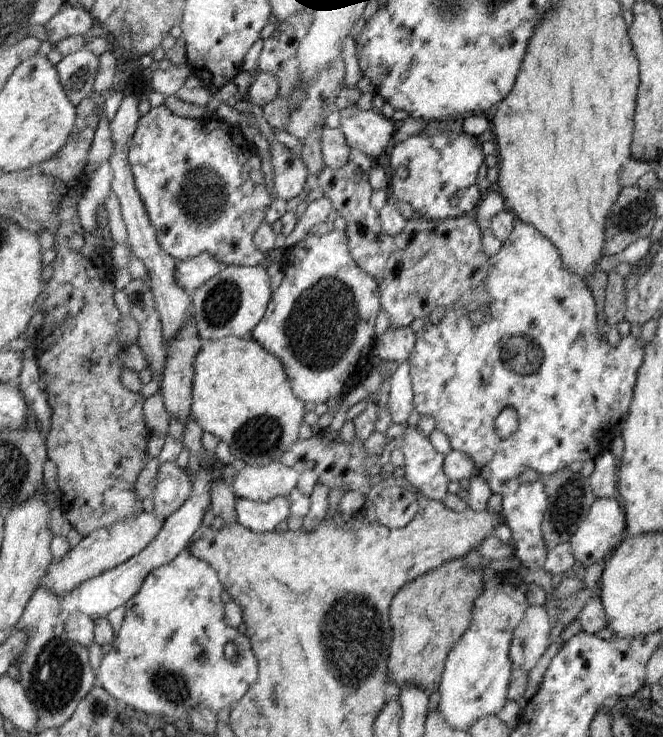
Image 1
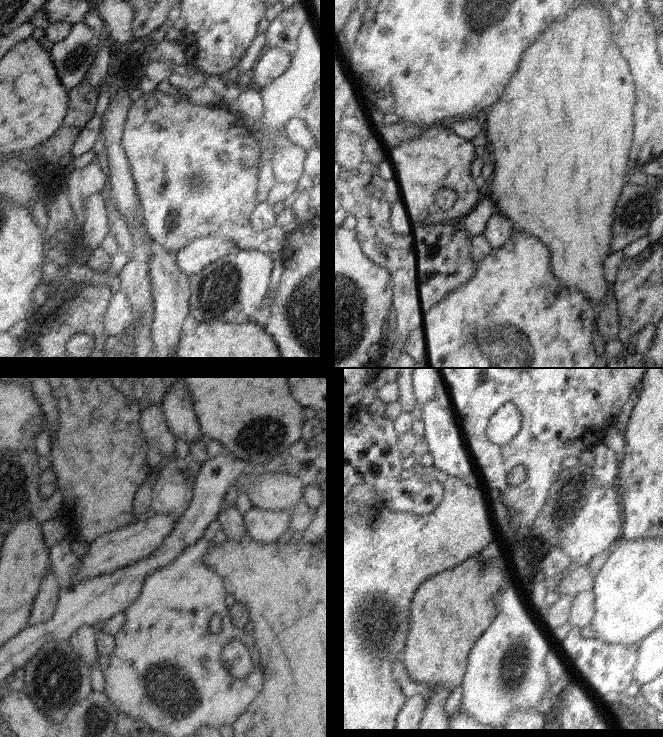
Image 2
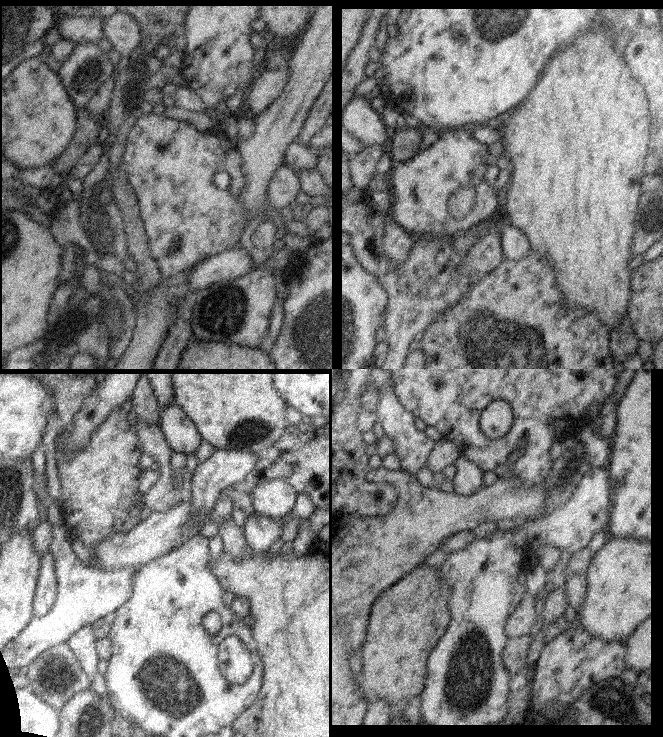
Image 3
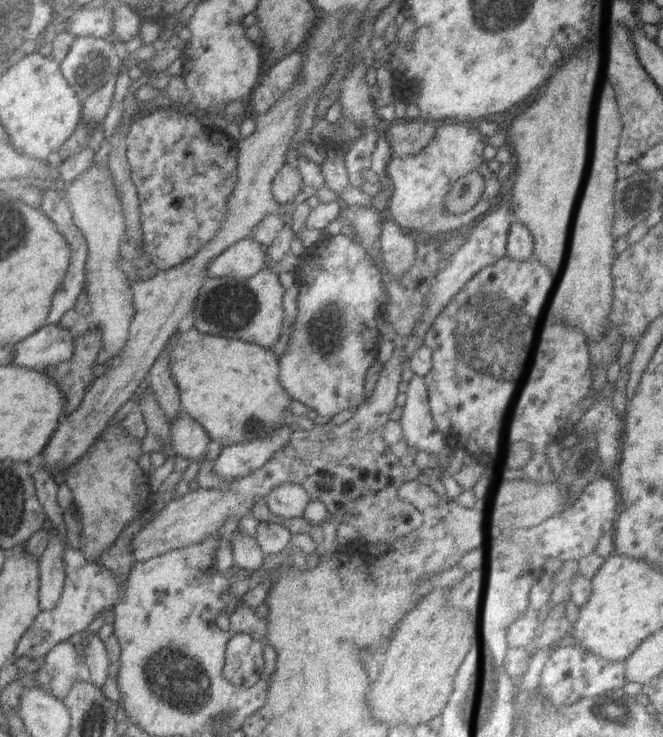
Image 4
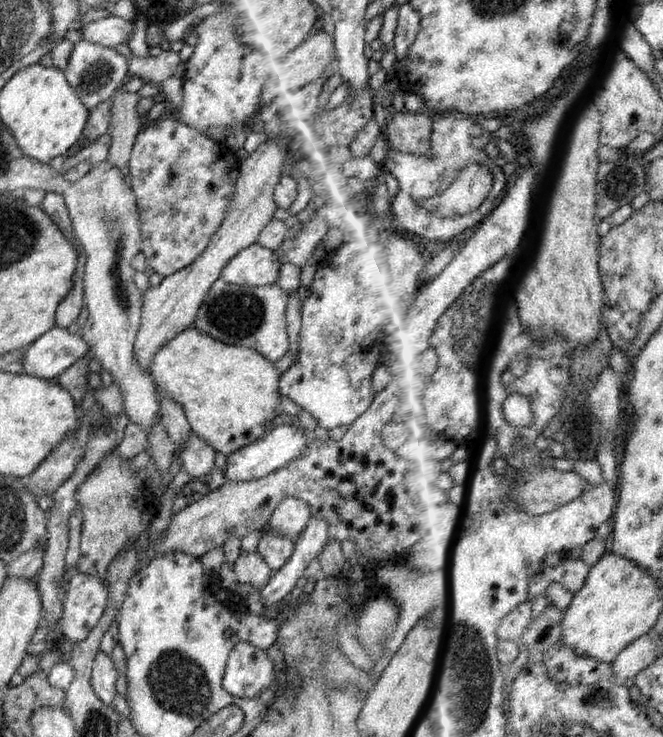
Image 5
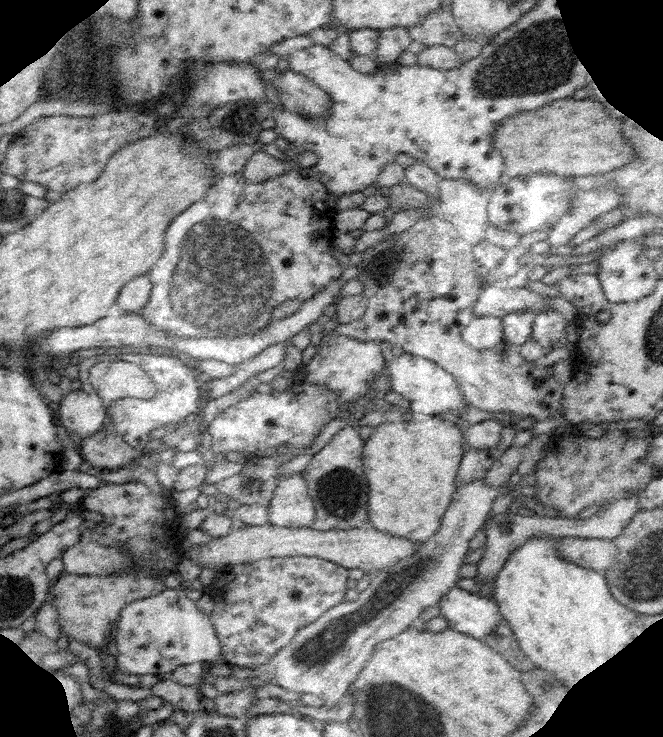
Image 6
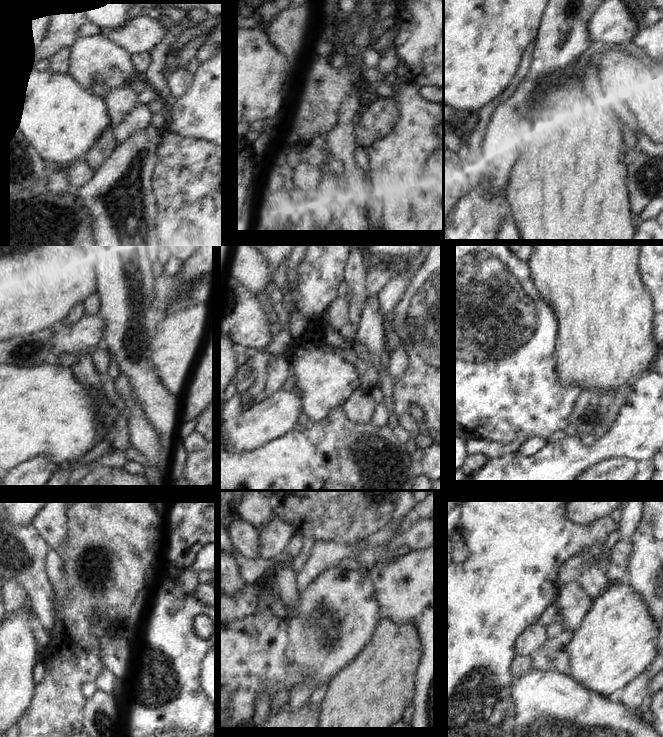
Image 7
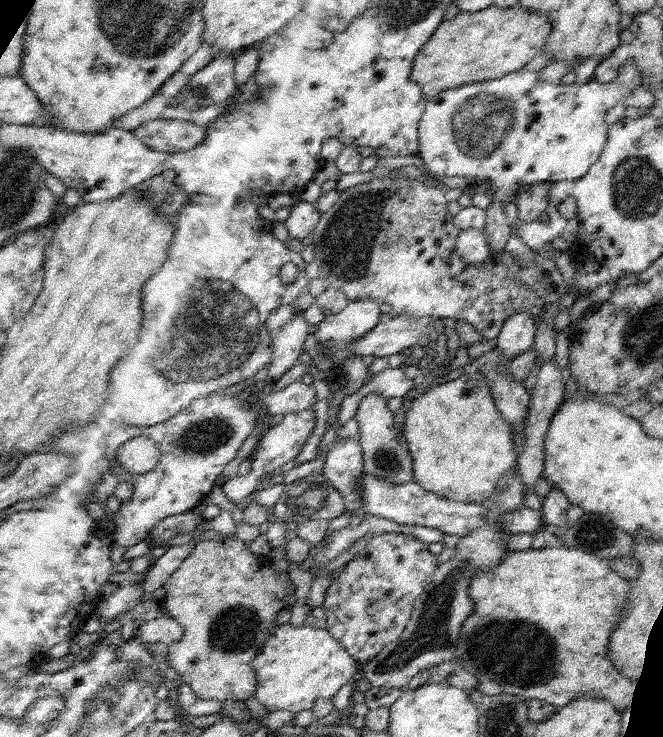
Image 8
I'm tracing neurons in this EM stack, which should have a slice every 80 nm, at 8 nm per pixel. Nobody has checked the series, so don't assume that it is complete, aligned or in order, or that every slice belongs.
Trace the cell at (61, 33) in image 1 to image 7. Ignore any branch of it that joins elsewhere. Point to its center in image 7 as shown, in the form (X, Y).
(140, 36)

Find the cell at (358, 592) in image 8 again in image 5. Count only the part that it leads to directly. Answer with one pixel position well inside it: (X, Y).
(183, 180)

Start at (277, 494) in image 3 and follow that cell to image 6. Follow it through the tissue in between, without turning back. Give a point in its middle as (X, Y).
(482, 333)

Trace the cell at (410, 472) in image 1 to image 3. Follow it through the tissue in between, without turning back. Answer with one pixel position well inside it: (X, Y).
(413, 448)

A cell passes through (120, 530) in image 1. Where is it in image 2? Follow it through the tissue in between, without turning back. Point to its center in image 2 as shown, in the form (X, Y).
(125, 546)

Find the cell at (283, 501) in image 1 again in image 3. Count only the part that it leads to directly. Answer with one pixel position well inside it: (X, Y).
(260, 532)

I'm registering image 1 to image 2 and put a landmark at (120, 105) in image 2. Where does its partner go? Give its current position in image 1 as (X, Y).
(125, 120)

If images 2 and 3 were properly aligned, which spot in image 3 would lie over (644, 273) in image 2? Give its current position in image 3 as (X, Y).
(658, 281)

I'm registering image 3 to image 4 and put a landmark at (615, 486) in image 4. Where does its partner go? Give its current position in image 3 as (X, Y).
(610, 476)

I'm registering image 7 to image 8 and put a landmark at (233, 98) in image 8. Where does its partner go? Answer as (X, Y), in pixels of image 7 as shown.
(568, 561)

